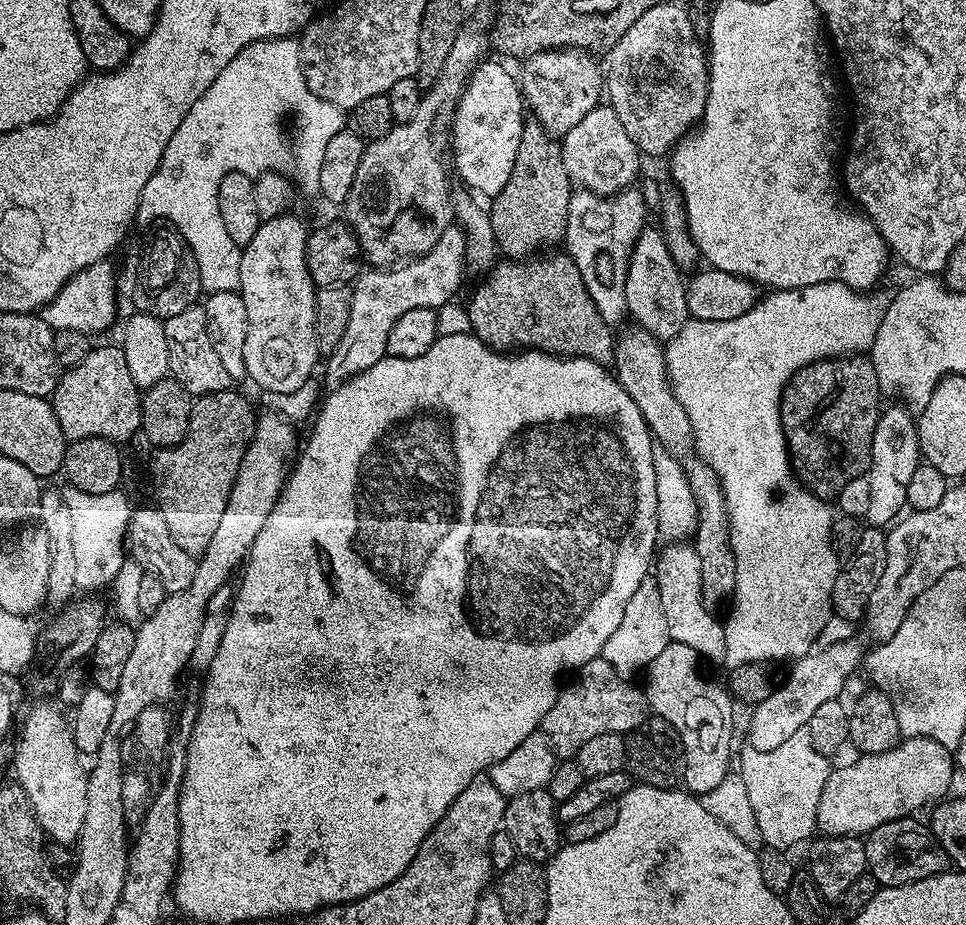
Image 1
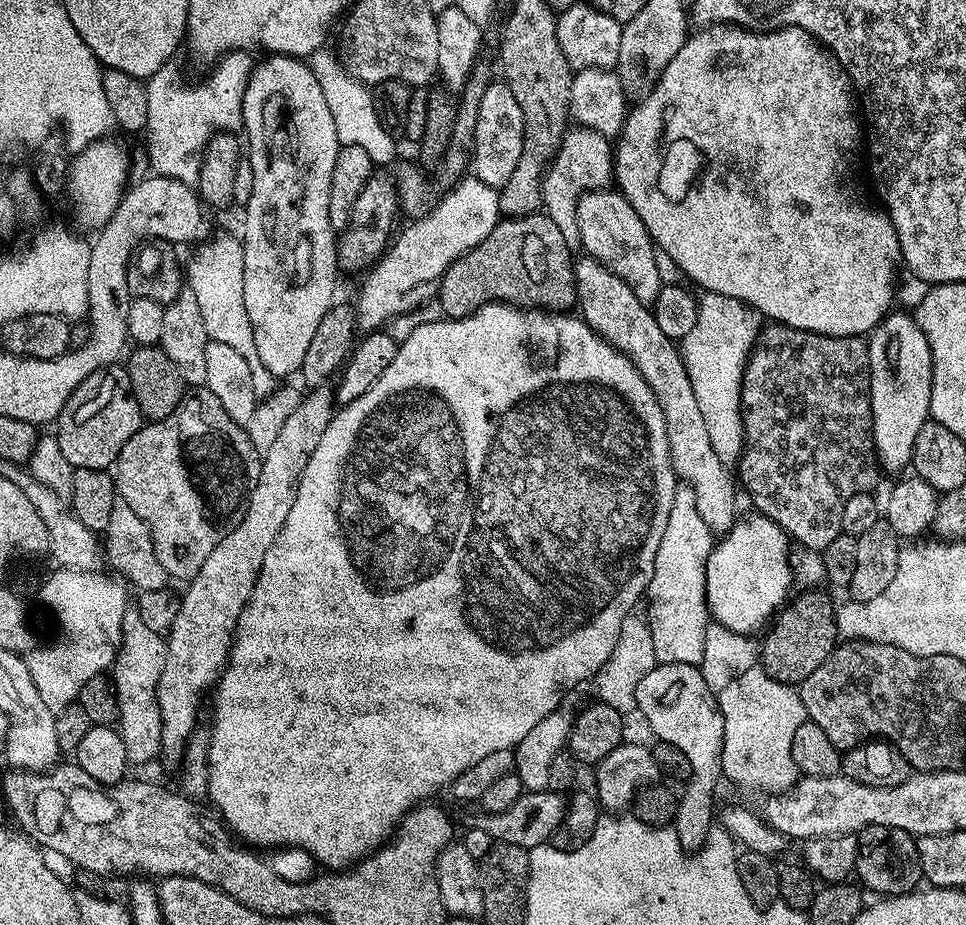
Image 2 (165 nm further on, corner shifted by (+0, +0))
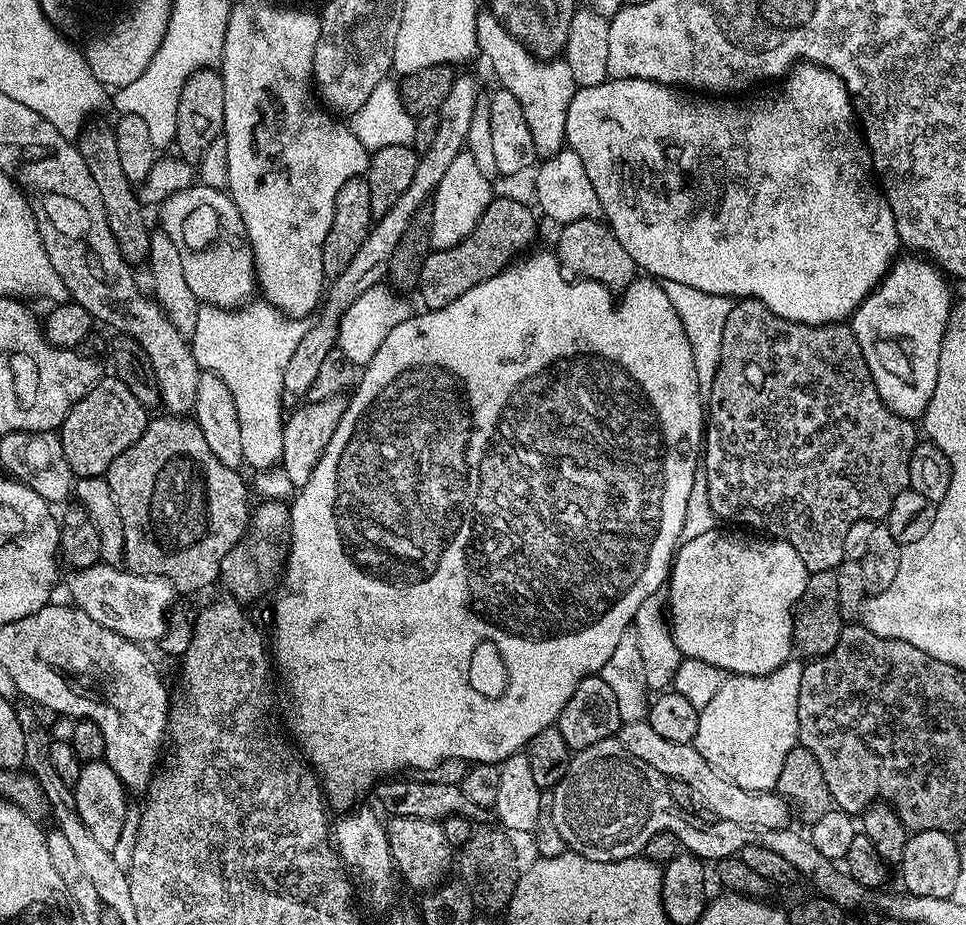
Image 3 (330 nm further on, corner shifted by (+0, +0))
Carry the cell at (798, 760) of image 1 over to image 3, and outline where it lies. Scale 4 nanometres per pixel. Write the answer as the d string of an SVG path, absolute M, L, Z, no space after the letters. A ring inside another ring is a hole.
M790 658L770 675L725 677L709 705L699 709L698 730L692 741L698 752L743 789L775 789L786 756L799 743L798 691L803 673L803 661Z

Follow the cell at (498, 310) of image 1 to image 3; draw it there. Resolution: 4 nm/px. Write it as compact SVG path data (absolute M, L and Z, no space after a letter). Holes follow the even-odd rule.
M497 195L490 202L490 206L486 206L482 218L478 218L478 226L474 226L474 230L470 230L470 234L462 238L462 242L458 242L453 248L430 251L422 265L418 285L423 307L431 310L450 306L450 302L466 294L466 290L494 278L517 257L527 253L536 240L537 213L533 212L520 200Z

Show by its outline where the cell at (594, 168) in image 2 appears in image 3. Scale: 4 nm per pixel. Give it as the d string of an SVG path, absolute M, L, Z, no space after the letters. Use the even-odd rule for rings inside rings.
M481 10L476 15L476 46L482 56L484 52L485 58L492 63L492 72L497 80L495 83L518 98L522 114L526 114L526 123L530 125L537 153L547 158L561 151L566 144L566 110L578 87L570 74L570 66L562 58L534 55L521 40L504 29L490 10Z

